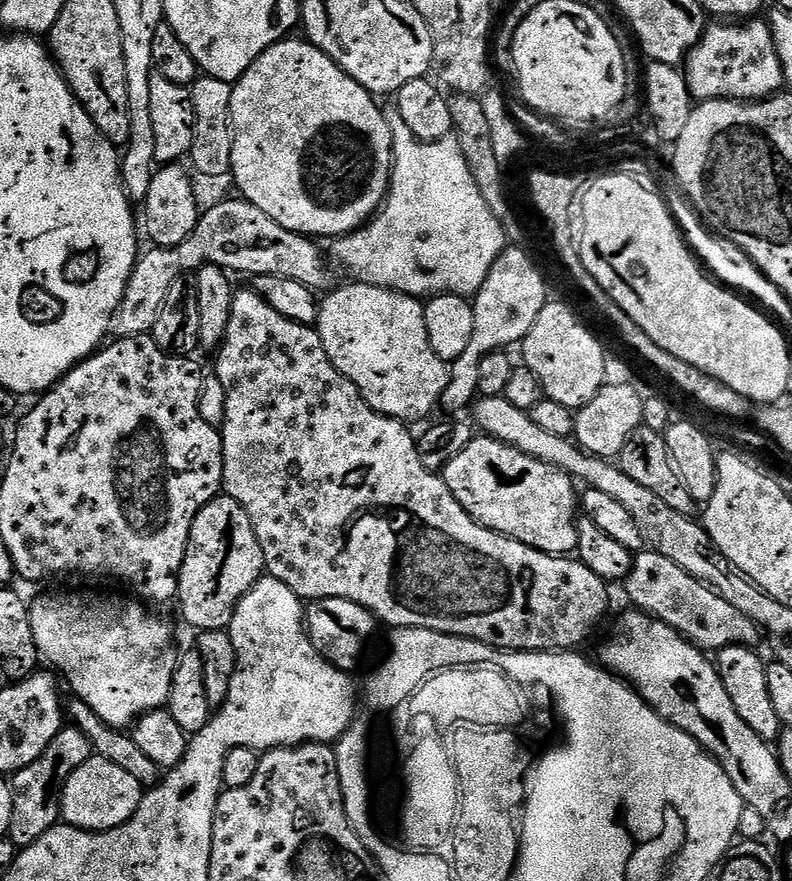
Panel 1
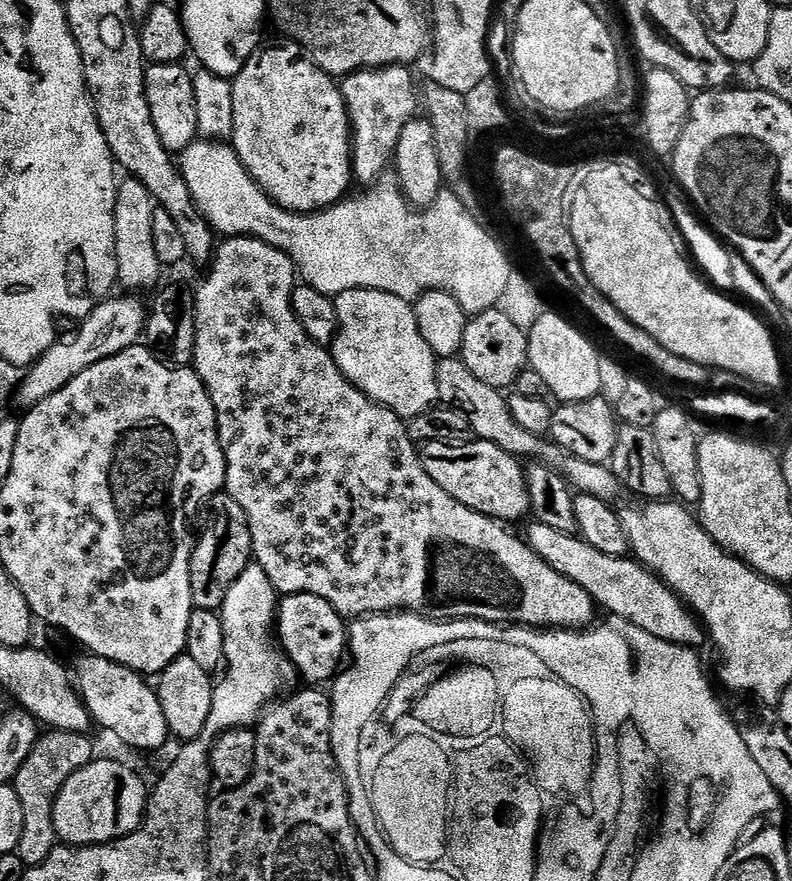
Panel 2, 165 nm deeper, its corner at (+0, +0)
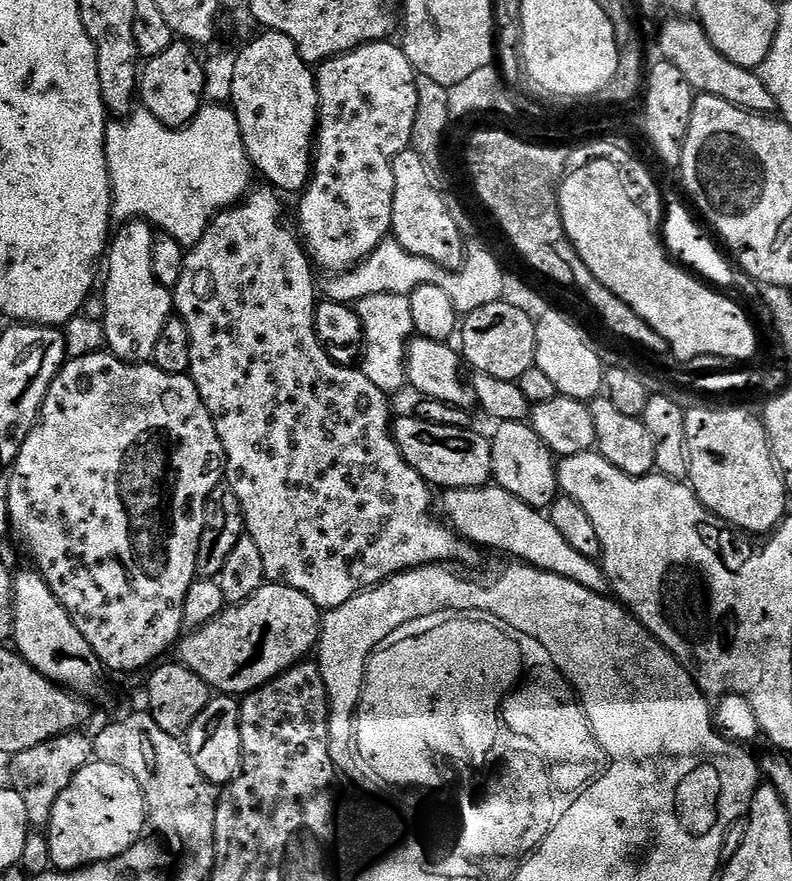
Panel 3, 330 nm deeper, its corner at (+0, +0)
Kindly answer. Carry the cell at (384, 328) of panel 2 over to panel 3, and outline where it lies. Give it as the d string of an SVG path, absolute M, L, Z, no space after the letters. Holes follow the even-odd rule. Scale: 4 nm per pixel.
M374 294L357 301L355 311L364 332L364 347L360 362L361 372L386 394L405 387L405 350L415 333L408 297L394 294Z

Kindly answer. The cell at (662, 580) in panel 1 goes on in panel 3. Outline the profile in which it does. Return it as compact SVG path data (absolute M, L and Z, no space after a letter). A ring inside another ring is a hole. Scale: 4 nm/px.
M495 486L445 488L438 496L438 512L448 527L469 545L501 552L508 556L504 558L558 574L558 578L570 578L570 582L578 582L578 586L586 586L591 592L604 594L609 591L608 579L597 561L573 550L541 509L526 506L506 490Z

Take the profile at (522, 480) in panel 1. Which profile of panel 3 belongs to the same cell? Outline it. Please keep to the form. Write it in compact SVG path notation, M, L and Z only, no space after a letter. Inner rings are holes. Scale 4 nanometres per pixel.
M416 415L396 416L392 426L392 436L404 461L414 470L418 470L420 477L437 489L482 488L492 480L492 441L487 435L479 436L476 430L438 426L420 420Z

